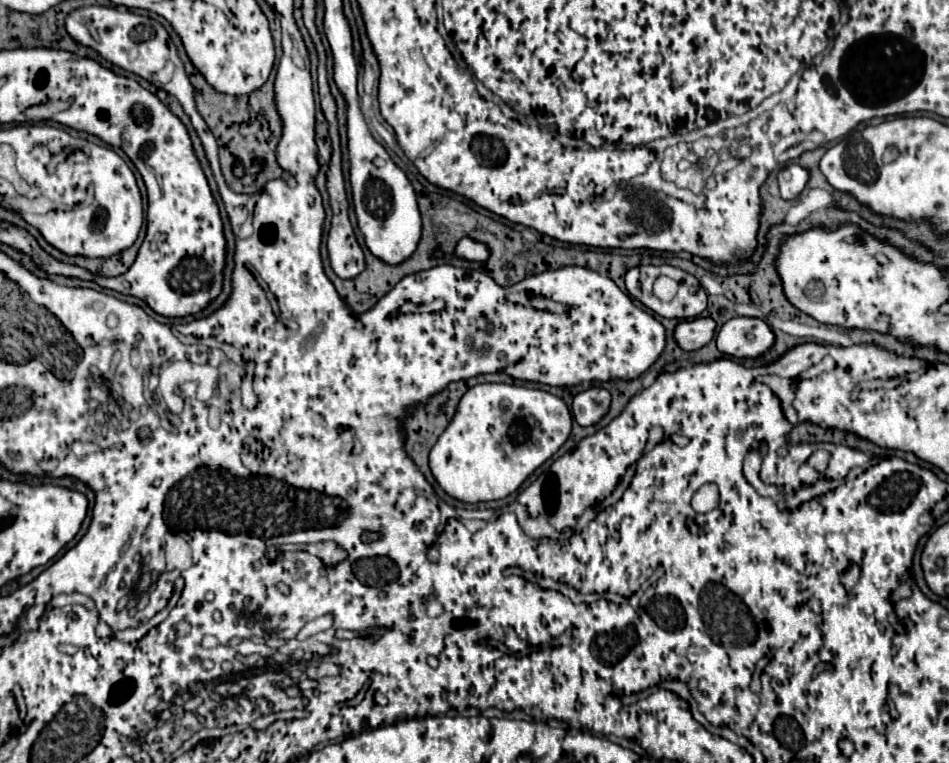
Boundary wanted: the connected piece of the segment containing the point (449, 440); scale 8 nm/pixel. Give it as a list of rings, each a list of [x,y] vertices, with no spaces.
[[[476,384],[462,396],[450,426],[434,444],[430,470],[452,498],[472,504],[500,500],[516,492],[538,466],[558,452],[570,430],[568,406],[550,392],[514,384]]]

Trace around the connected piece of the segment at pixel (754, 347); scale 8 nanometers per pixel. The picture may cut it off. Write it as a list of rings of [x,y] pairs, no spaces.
[[[732,318],[718,332],[718,350],[732,358],[760,358],[776,342],[774,330],[762,318]]]

